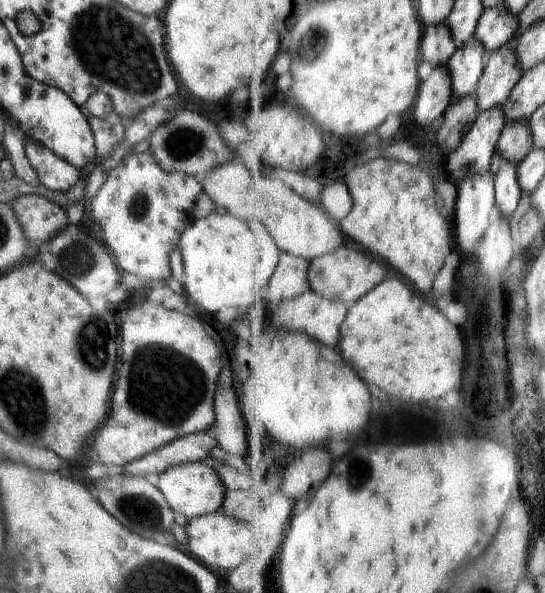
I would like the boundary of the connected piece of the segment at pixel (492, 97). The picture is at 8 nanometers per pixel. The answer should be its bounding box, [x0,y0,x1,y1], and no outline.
[477,45,526,113]

